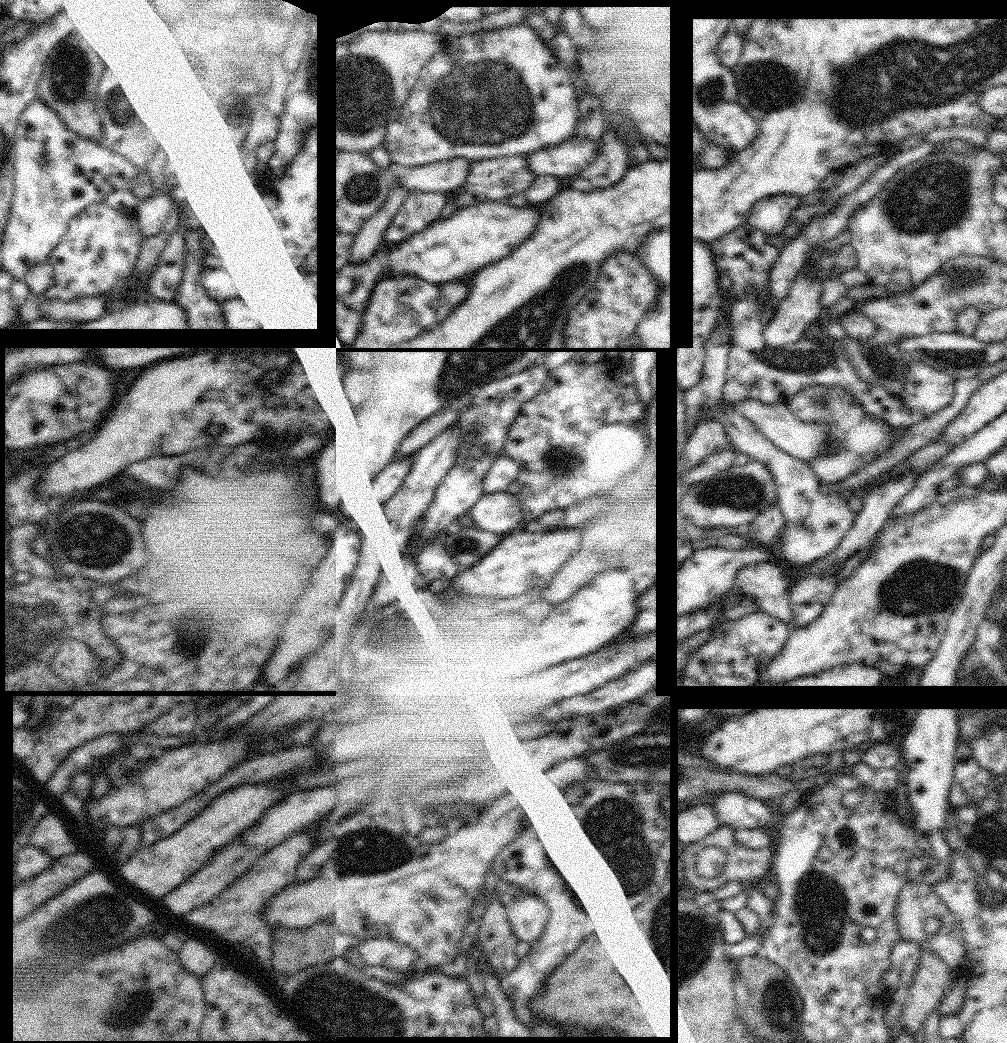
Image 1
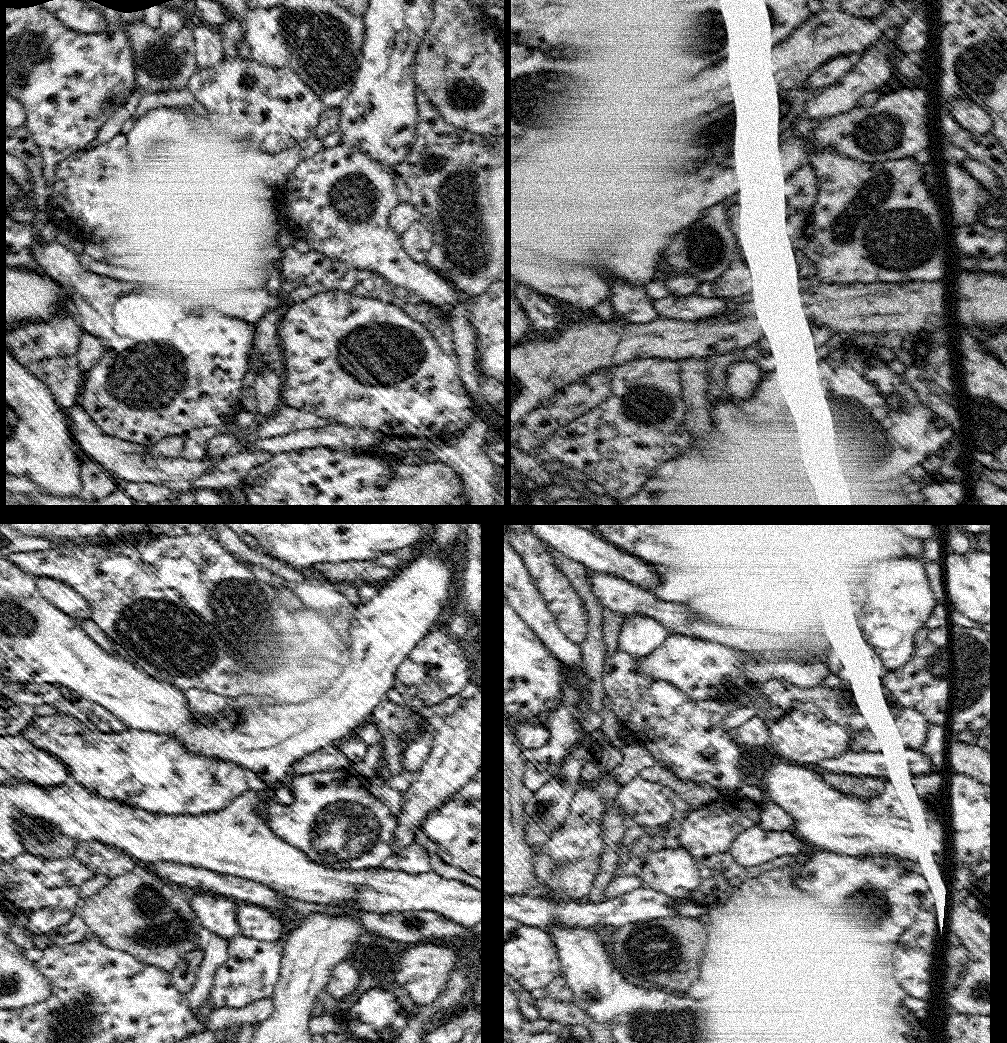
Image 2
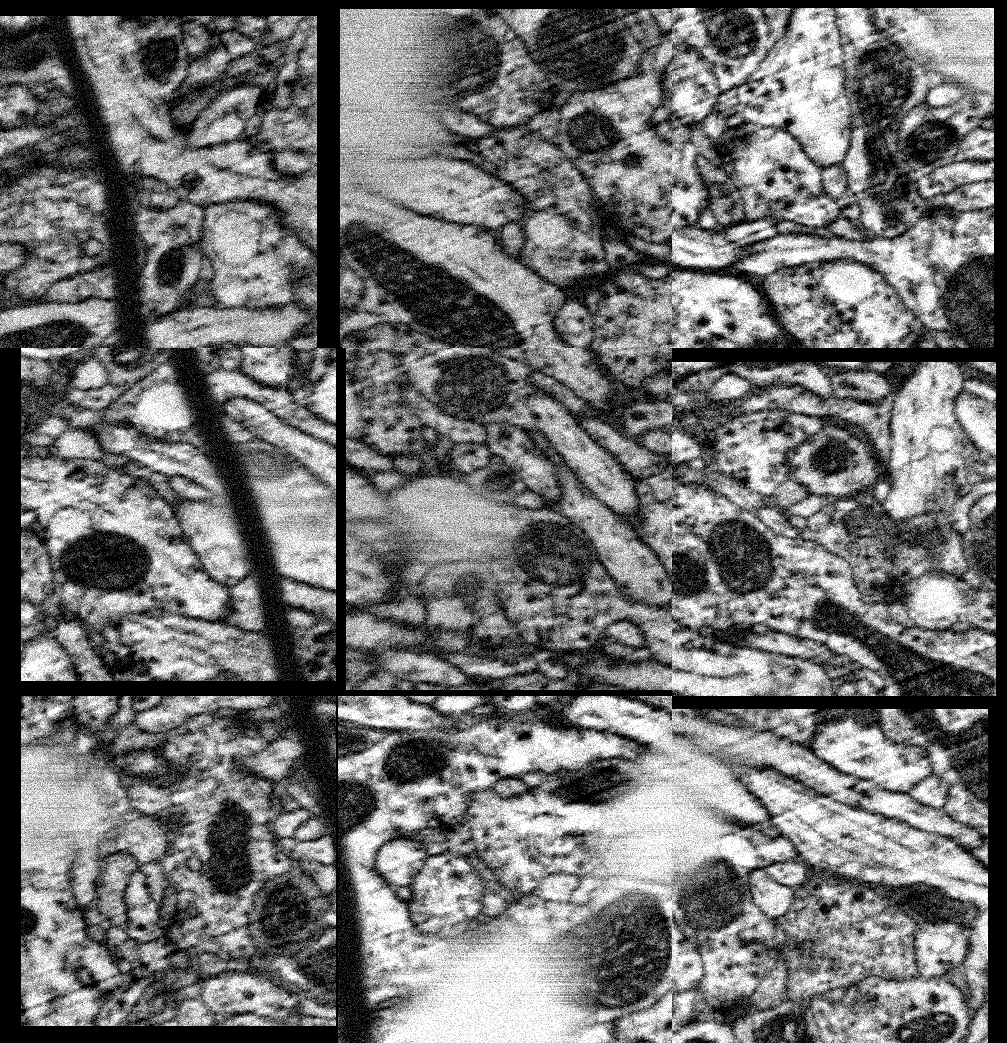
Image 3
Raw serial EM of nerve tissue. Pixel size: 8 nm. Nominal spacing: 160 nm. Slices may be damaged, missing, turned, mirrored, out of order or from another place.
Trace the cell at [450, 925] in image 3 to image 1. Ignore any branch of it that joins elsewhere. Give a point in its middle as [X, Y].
[494, 939]

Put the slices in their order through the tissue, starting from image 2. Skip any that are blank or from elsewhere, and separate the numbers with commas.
2, 3, 1

